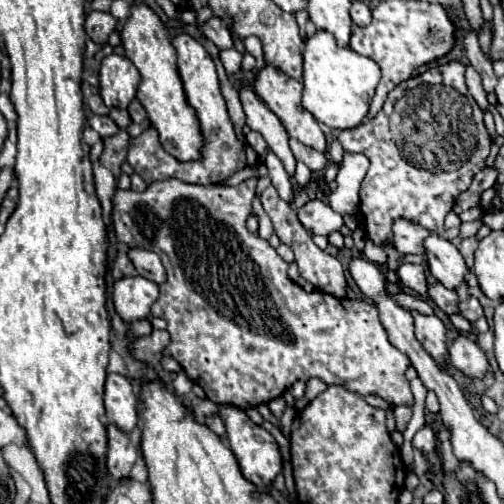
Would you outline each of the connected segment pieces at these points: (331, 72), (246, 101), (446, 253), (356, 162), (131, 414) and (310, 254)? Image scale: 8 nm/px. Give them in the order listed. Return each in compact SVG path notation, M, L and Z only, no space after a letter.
M327 31L305 39L303 49L303 107L331 129L355 129L369 111L371 97L381 79L379 65L349 47L337 47Z
M249 85L241 87L239 97L241 97L243 109L247 115L247 125L265 137L269 149L281 159L289 177L293 177L295 175L295 157L289 149L289 135L287 135L285 127L281 125L279 117L273 111L269 111L269 107L265 107L263 101L257 99L257 95L253 93L253 89Z
M429 235L423 241L425 247L425 259L429 265L431 275L443 283L447 289L455 289L465 281L465 273L469 271L459 249L437 235Z
M343 153L341 169L337 175L337 189L329 195L329 205L345 215L357 215L359 213L359 185L367 173L369 159L359 157L355 153Z
M109 373L105 383L105 409L107 419L121 431L131 433L137 425L137 395L127 377Z
M269 185L269 187L261 193L261 203L263 203L265 213L271 217L273 229L275 229L277 237L281 239L281 243L285 243L285 245L289 245L289 247L293 249L301 277L305 277L305 279L311 281L317 289L321 289L321 291L325 291L325 293L329 293L329 295L333 295L333 297L339 297L339 299L347 297L347 277L345 277L343 265L339 263L337 257L325 253L323 249L319 249L319 247L313 243L313 239L311 239L311 235L307 233L307 229L299 223L297 213L295 213L295 209L291 207L291 203L285 201L285 199L281 199L273 185Z

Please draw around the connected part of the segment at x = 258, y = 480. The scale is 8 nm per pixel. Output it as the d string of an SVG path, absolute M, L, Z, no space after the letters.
M219 405L219 415L221 415L223 423L225 423L229 447L233 451L233 455L237 457L237 463L241 467L243 477L247 481L251 481L253 485L257 485L257 487L267 487L269 483L273 483L275 475L283 469L281 455L279 455L279 447L277 447L277 441L273 439L273 435L267 433L261 425L255 425L255 431L253 431L253 421L239 407Z

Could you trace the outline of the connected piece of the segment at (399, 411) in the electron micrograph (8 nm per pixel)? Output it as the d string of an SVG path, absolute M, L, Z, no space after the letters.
M399 405L399 407L395 407L395 419L397 419L397 431L405 431L405 427L407 427L407 423L409 423L409 419L411 419L411 413L413 413L413 409L411 407L407 407L407 405Z

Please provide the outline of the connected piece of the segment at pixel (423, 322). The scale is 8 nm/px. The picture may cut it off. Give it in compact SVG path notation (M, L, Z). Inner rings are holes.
M411 311L415 321L415 337L423 345L423 349L439 363L441 369L445 369L447 363L447 335L445 325L437 315L421 315L419 311Z

